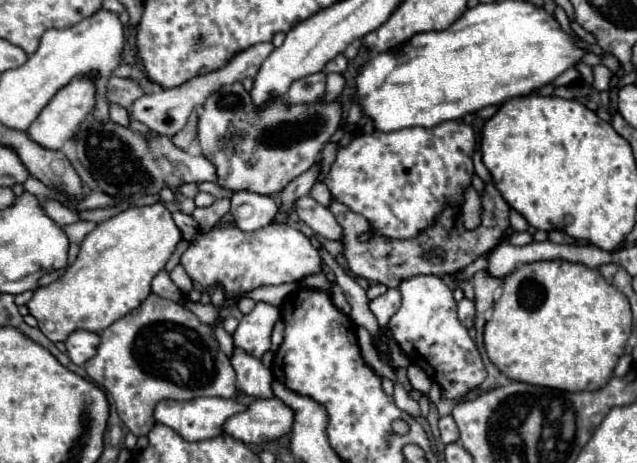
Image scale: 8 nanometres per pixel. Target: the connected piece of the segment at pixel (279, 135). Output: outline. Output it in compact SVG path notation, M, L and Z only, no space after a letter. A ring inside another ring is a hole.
M235 82L219 88L203 102L197 138L203 156L217 166L221 188L271 196L317 162L319 152L337 132L339 122L339 102L325 104L323 100L305 106L287 106L283 98L275 98L261 112L255 112L251 96L241 82Z

